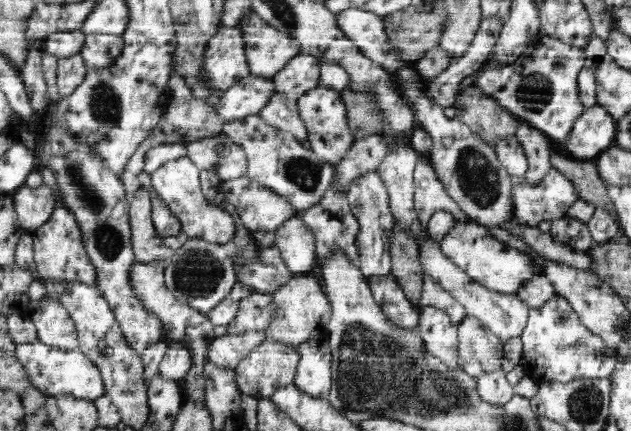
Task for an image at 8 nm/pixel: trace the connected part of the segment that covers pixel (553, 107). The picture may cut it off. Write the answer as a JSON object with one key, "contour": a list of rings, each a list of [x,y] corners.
{"contour":[[[539,26],[532,36],[532,42],[525,56],[514,68],[506,70],[486,70],[478,79],[471,79],[467,83],[475,84],[482,94],[494,99],[503,109],[514,115],[518,121],[530,125],[532,128],[544,133],[549,139],[564,142],[573,128],[573,122],[582,114],[578,102],[577,78],[590,58],[585,49],[576,48],[548,36]]]}

